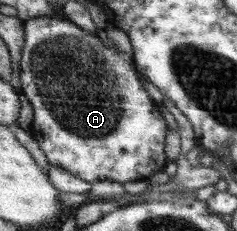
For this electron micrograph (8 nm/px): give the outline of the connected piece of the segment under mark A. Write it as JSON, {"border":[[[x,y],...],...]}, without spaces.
{"border":[[[39,16],[23,24],[25,44],[21,48],[21,91],[33,106],[34,119],[29,128],[45,152],[48,163],[66,169],[71,175],[90,183],[97,179],[110,179],[117,183],[145,180],[155,171],[164,171],[165,135],[167,125],[161,117],[161,109],[143,89],[135,71],[131,69],[132,57],[120,51],[119,46],[109,39],[114,47],[83,27],[64,17]]]}

